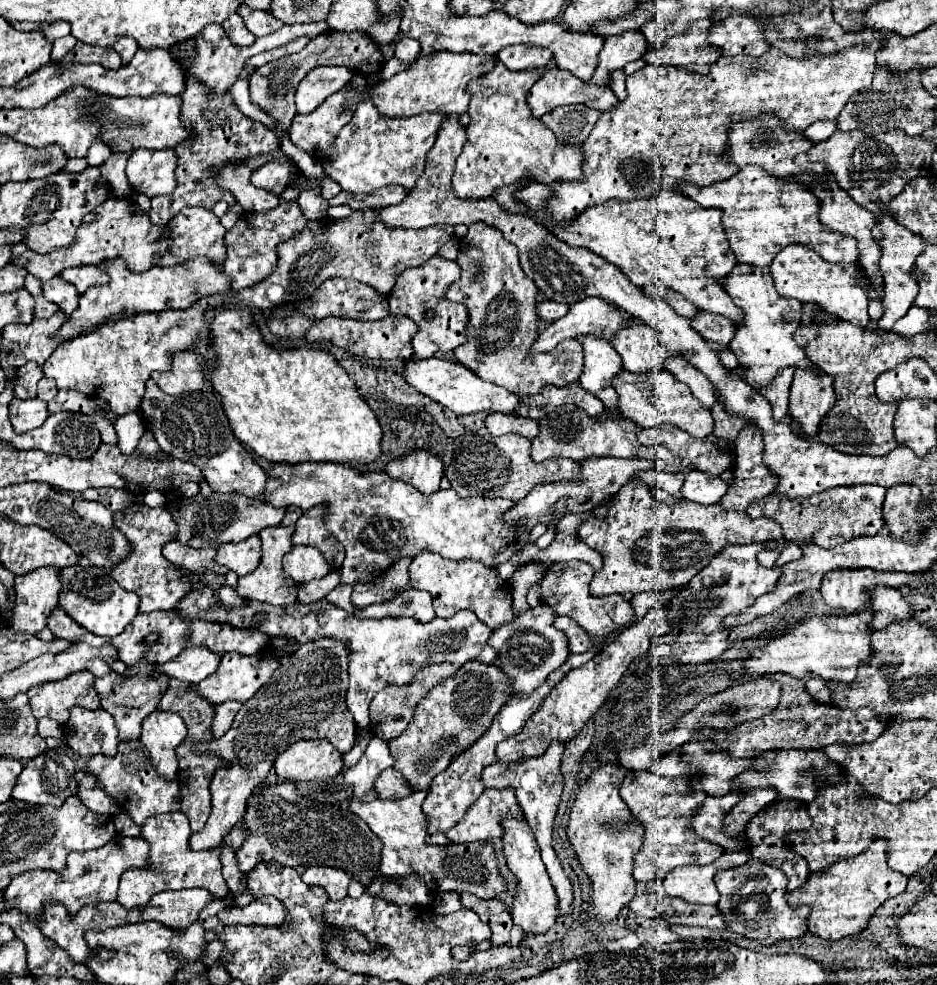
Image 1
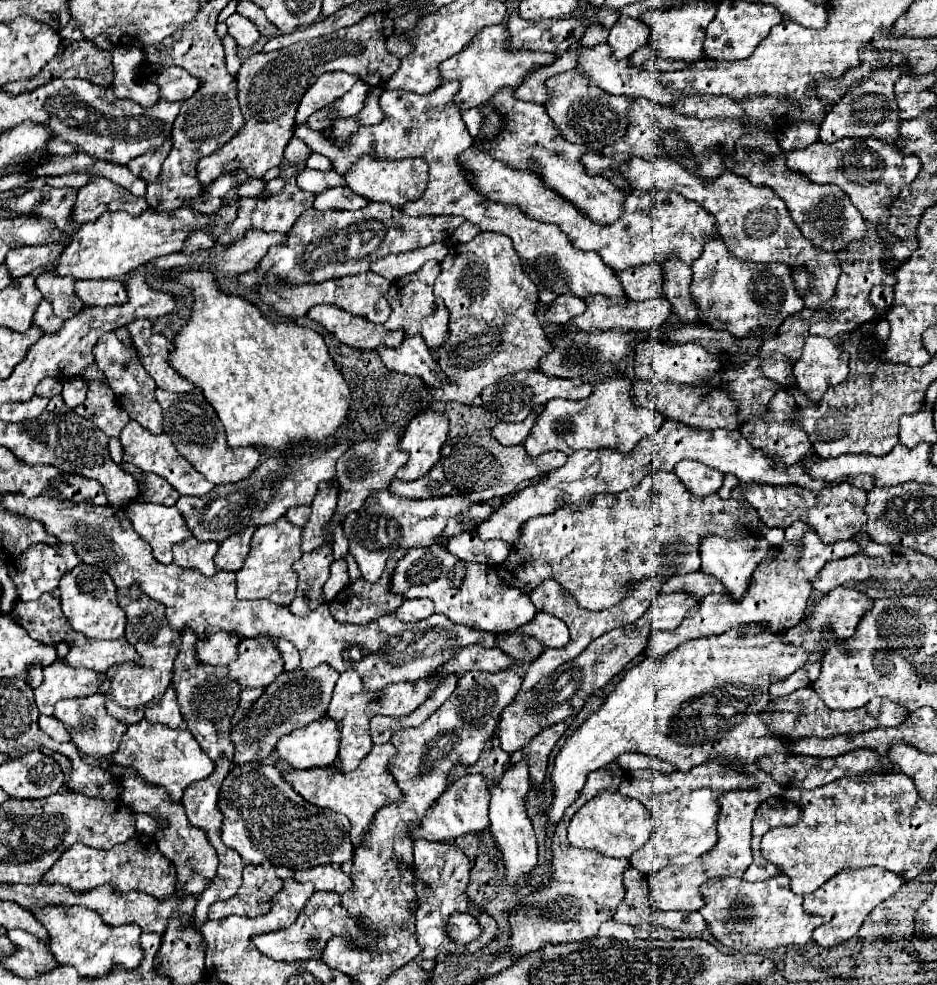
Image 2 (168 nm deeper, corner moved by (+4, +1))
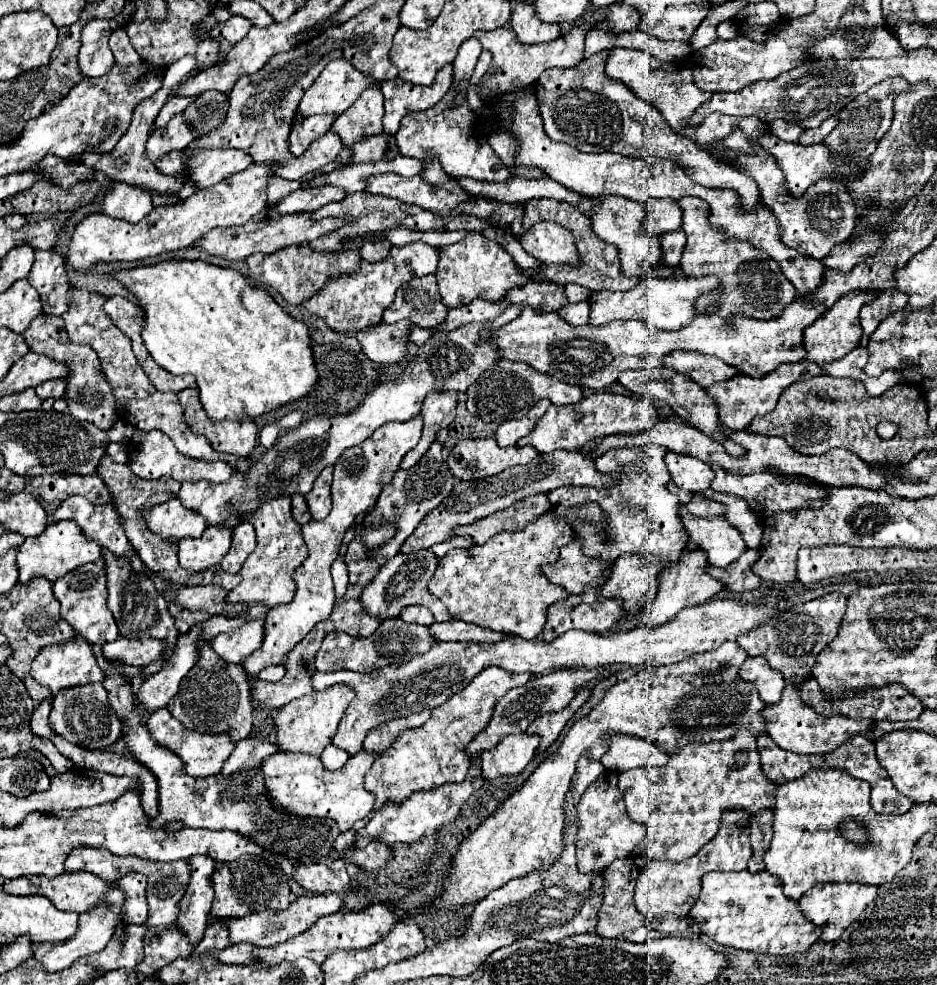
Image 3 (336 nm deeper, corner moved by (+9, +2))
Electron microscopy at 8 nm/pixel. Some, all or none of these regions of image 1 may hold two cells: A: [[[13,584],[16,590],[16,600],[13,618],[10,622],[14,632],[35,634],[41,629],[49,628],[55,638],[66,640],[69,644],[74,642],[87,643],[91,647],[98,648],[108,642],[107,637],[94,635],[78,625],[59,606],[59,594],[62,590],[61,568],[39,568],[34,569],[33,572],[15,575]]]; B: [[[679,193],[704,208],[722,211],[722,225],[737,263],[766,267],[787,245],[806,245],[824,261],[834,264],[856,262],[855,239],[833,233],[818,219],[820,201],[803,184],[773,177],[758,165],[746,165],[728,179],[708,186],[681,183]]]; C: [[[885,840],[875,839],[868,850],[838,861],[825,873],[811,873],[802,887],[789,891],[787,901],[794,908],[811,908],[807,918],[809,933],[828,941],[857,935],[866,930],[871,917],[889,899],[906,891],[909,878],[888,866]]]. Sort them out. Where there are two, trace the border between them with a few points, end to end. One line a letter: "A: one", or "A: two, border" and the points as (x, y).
A: two, border (58, 606), (47, 616), (47, 627)
B: one
C: one

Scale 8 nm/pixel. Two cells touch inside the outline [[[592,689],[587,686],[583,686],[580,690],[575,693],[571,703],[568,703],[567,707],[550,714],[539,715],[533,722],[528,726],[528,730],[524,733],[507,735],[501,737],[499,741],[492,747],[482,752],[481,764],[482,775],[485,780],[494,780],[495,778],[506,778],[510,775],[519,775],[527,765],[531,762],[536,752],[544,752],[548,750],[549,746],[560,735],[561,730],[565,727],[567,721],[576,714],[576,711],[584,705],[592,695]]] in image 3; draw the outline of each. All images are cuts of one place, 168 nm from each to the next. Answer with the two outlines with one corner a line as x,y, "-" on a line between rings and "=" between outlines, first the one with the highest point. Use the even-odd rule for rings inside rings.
583,686
575,693
571,703
568,703
567,707
550,714
539,715
528,726
526,733
537,734
541,737
541,744
539,744
538,752
544,752
548,750
549,746
560,735
561,730
565,727
567,721
576,714
576,711
584,705
592,695
592,689
587,686
=
520,733
501,737
492,747
482,752
482,775
485,780
519,775
538,752
541,737
537,734

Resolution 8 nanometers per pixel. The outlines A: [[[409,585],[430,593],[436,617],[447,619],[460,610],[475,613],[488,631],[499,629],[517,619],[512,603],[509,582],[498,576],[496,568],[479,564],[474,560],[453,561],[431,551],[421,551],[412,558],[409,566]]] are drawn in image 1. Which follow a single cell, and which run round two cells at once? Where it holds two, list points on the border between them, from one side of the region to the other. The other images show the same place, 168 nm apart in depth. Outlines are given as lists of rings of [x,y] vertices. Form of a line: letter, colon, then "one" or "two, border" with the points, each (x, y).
A: one

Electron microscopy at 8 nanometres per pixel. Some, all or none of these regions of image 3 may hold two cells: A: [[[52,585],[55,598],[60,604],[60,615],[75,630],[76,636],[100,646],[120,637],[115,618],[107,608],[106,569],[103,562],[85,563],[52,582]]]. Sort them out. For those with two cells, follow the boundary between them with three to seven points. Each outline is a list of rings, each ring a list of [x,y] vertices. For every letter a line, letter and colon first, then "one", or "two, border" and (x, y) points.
A: one

